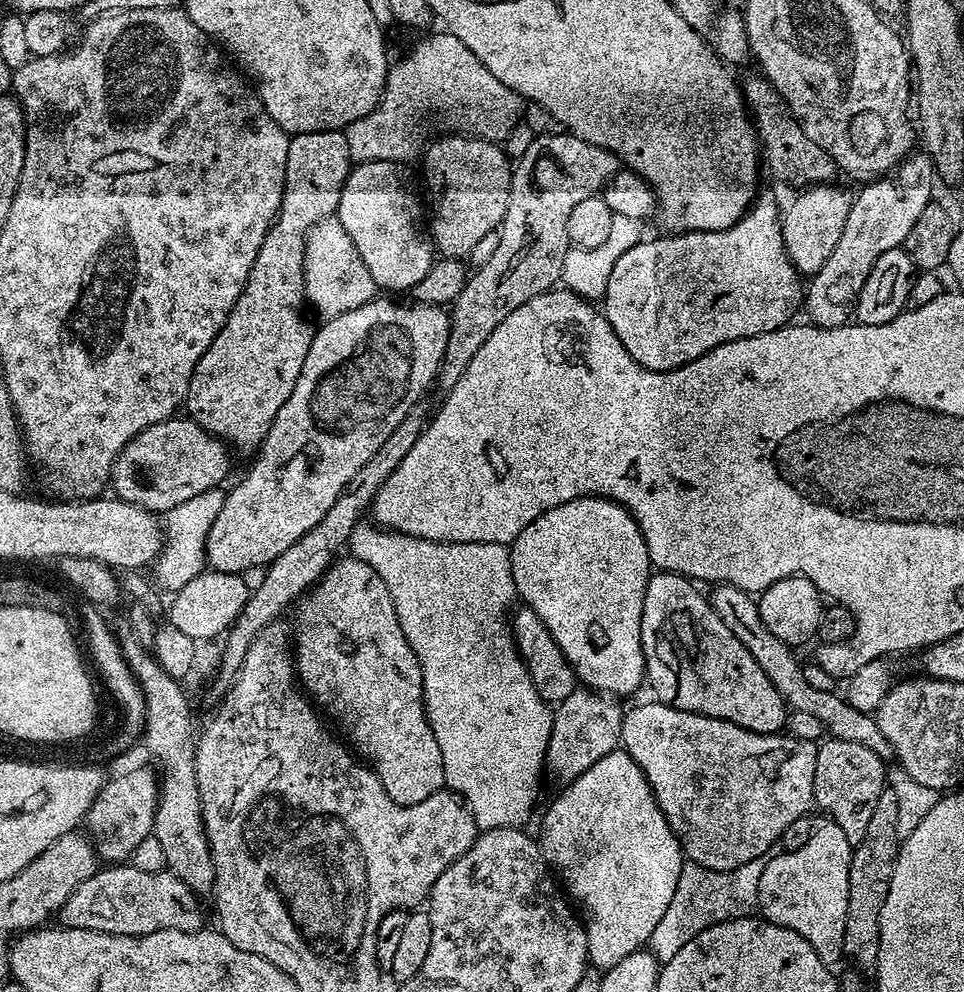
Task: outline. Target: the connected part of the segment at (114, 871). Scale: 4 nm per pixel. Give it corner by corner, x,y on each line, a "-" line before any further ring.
120,862
115,866
101,867
70,898
66,898
63,908
58,913
58,920
65,928
93,928
115,936
145,936
154,934
163,928
182,930
183,932
198,932
205,927
204,912
200,909
201,897
192,891
186,882
182,882
173,872
162,871
146,874
146,870
138,870
131,863

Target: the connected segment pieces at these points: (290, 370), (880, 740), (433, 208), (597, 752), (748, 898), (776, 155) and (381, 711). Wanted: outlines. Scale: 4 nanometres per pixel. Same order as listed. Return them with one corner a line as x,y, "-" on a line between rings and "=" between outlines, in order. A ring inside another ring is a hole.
340,130
297,132
289,139
286,182
280,212
258,250
258,258
250,270
250,278
246,278
246,286
242,286
242,294
238,294
238,302
234,302
234,310
230,310
222,330
216,335
214,342
210,342
206,354
202,354
198,366
194,366
192,371
186,397
187,415
195,424
202,426
233,449
259,449
278,410
282,410
282,402
290,398
294,382
298,382
298,374
302,374
302,362
306,362
306,350
310,350
314,331
313,325
308,325
307,318
300,313
300,307
305,307
306,304
304,237
315,224
335,213
342,198
342,186
354,167
350,140
344,135
=
718,584
711,590
712,609
718,614
718,618
722,618
722,622
726,622
726,626
730,626
734,638
738,638
738,642
742,642
742,646
746,646
746,650
754,654
754,662
762,666
762,674
766,674
766,678
774,682
778,694
782,694
784,703
791,711
814,714
814,718
818,718
818,722
824,724
829,737
846,742
862,742
862,746
870,746
870,750
877,752
885,762
893,759
894,753
890,742
886,742
886,734
878,730
875,715
854,710
854,706
850,706
841,693
839,696
839,691
818,690
805,679
801,661
796,661
796,656
792,653
795,652
793,645
782,642
782,638
774,638
774,634
766,630
766,622
762,622
760,605
753,593
733,584
=
455,135
434,141
422,152
424,184
428,187
426,228
435,251
444,258
467,257
467,252
474,251
488,235
491,237
499,229
510,202
514,167
497,141
=
578,686
561,704
555,705
546,768
560,782
578,778
578,774
586,774
586,770
590,770
598,758
606,758
606,754
621,747
620,731
624,718
622,708
615,703
619,704
611,695
=
768,856
750,858
742,866
734,870
710,870
706,866
685,863
678,874
678,884
674,886
674,898
670,898
670,906
666,906
666,914
654,926
654,934
648,939
647,947
661,965
670,962
690,938
698,938
702,930
727,920
737,920
743,916
751,916
760,907
758,902
758,881
762,878
762,870
766,870
=
755,74
748,81
743,81
742,91
750,115
756,125
758,139
762,145
763,159
768,159
768,168
784,184
793,184
793,189
803,190
814,184
827,184
838,176
836,160
830,158
818,142
810,142
802,126
792,115
778,90
763,75
=
340,558
333,562
328,571
316,581
311,591
299,601
299,606
300,609
296,612
296,628
294,624
294,667
303,691
311,697
317,709
325,708
340,723
341,730
348,735
347,743
363,757
368,767
375,772
376,777
382,782
386,794
390,794
390,798
394,798
394,802
398,802
402,806
414,806
418,802
426,802
426,798
430,798
430,794
439,792
445,787
442,752
438,750
438,740
434,738
428,725
428,715
424,712
424,687
422,686
420,663
410,642
406,642
406,634
402,634
402,626
398,622
396,613
397,608
390,600
390,593
386,590
385,583
382,582
373,567
366,565
360,559
343,560

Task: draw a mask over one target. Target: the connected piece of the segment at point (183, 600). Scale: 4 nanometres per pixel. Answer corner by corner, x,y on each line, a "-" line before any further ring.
204,570
175,591
168,612
168,622
195,642
221,637
248,601
251,592
241,573

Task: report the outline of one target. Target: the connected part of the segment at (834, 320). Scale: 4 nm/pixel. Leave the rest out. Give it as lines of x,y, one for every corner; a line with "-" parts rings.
916,150
909,154
896,171
891,173
890,178
881,178
865,183
859,193
855,193
852,205
850,206
850,218
846,218
846,226
842,229
842,238
838,238
838,246
826,261
826,266
818,270
818,274
811,277
806,284
806,295
803,307
808,308
807,319
815,324
817,328
837,328
849,323
853,319
856,310
856,298
859,296
862,286
866,286
866,278
870,278
870,270
886,250
894,250
901,247
904,240
914,230
914,222
918,222
922,210
933,203
932,183
937,183
936,170
932,166
932,159
923,150

